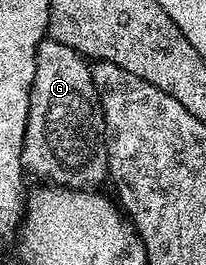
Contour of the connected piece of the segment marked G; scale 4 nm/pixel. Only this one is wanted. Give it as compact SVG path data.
M44 38L35 50L35 73L32 76L30 104L27 110L27 129L23 138L23 167L30 175L32 172L39 179L36 181L46 182L48 185L57 188L74 188L76 190L94 189L96 186L99 186L102 180L106 181L109 176L107 170L107 134L103 131L103 112L99 108L99 99L93 86L90 67L84 60L84 57L80 56L78 52L50 38Z

